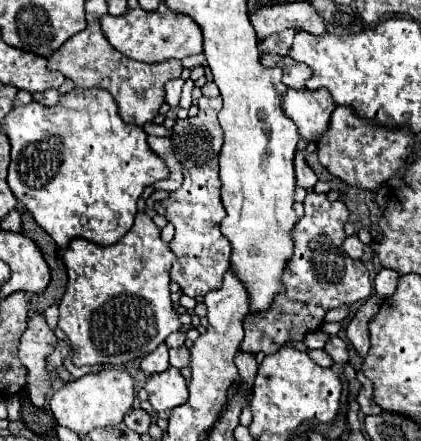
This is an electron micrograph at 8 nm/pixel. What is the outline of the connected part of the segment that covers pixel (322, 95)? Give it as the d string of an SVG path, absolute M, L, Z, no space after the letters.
M325 88L319 90L287 90L283 96L283 112L297 124L299 134L307 142L317 142L331 120L335 104Z

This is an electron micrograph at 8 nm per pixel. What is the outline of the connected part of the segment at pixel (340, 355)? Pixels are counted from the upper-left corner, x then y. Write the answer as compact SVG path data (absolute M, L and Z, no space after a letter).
M329 336L329 340L327 340L327 344L325 344L325 348L323 348L323 350L331 356L331 360L333 360L333 362L343 364L343 362L347 362L347 360L349 360L347 344L345 344L339 336Z

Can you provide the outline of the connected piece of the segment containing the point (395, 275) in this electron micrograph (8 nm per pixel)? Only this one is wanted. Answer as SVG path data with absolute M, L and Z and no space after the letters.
M381 268L381 272L375 278L375 292L379 298L391 296L397 288L397 280L399 280L399 272L393 268Z

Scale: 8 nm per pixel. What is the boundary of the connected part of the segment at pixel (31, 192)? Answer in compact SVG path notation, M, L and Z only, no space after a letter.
M75 88L63 94L53 108L39 102L13 108L5 118L5 132L11 142L9 188L59 248L67 248L73 238L85 238L101 246L115 244L133 226L137 200L143 188L169 176L167 164L149 148L145 130L123 122L115 98L103 88Z

